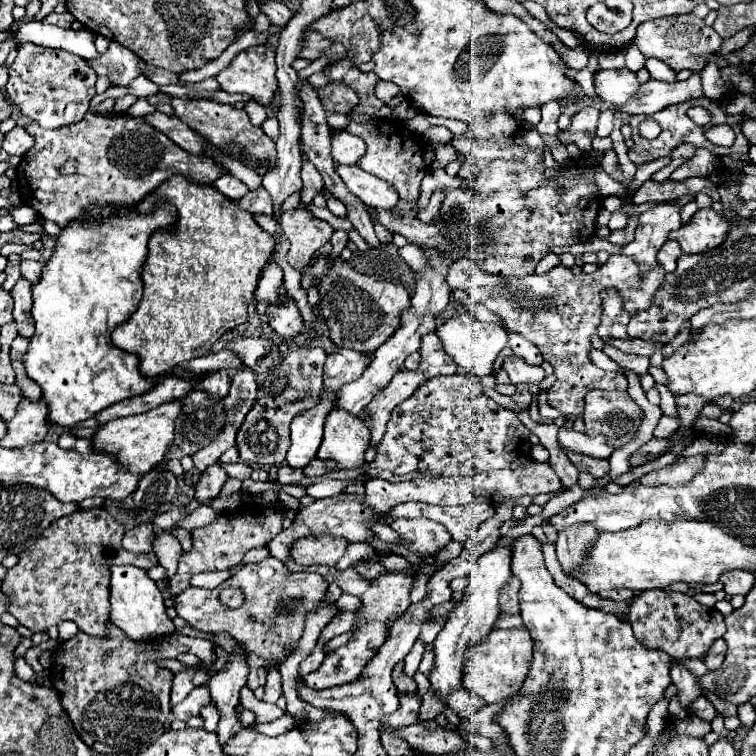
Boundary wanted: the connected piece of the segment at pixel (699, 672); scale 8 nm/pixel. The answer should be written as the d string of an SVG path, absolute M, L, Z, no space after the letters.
M689 659L689 661L685 661L683 663L695 677L703 677L709 669L707 669L707 665L701 661L701 659Z

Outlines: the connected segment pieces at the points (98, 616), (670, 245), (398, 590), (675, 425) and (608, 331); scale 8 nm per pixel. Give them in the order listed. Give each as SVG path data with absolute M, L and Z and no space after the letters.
M77 509L75 513L57 519L49 529L41 535L41 539L19 553L19 563L7 571L3 579L3 589L11 597L9 613L17 617L19 625L25 625L35 631L47 631L53 625L59 625L67 619L75 621L77 627L89 635L105 635L105 623L109 619L109 567L111 565L135 565L143 569L151 569L157 565L155 553L135 555L121 547L121 537L125 527L115 521L105 509Z
M669 239L669 241L659 249L657 261L665 267L667 273L673 273L673 271L675 271L675 261L677 261L679 255L681 255L681 247L677 245L677 241L671 241L671 239Z
M355 565L345 569L345 571L331 569L331 567L321 567L321 569L311 569L311 571L319 571L329 583L335 581L345 593L351 593L351 595L357 595L357 597L363 599L361 625L353 627L355 635L349 639L349 643L339 647L333 653L329 653L317 671L305 675L305 685L313 687L313 689L327 689L327 687L337 687L337 685L343 685L343 683L351 683L361 675L367 661L377 653L377 649L387 639L387 631L389 631L387 623L393 619L393 615L405 613L405 609L409 607L409 593L411 593L415 577L411 573L385 571L379 577L375 577L373 581L365 581Z
M663 415L661 421L659 421L659 425L655 427L655 437L657 437L657 439L667 439L667 437L671 437L679 427L681 427L681 423L679 423L677 419Z
M607 289L603 293L603 319L599 325L599 337L607 339L607 337L615 337L615 339L623 339L623 341L631 341L631 337L627 335L627 325L629 325L629 313L623 309L621 305L621 297L617 295L615 289Z

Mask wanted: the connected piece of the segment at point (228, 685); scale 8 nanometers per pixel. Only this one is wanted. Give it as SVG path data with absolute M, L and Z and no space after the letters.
M231 653L229 665L217 675L213 675L207 683L211 697L217 701L217 709L221 715L221 721L217 725L221 745L225 745L229 737L241 729L235 707L239 703L239 691L247 683L247 675L249 675L249 667L245 663L245 657L239 653Z

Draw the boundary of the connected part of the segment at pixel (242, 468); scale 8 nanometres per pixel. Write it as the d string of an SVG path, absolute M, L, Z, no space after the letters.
M239 461L239 463L233 463L233 465L221 463L221 467L227 471L229 477L235 477L235 479L239 479L239 481L249 479L249 477L251 477L251 471L253 471L251 465L245 465L245 463L241 463L241 461Z

